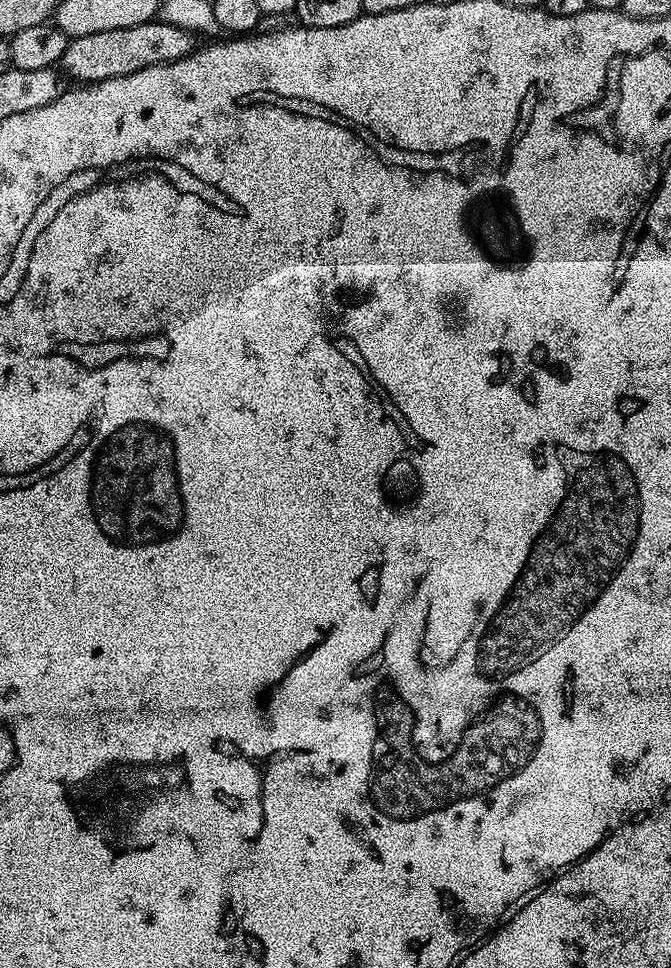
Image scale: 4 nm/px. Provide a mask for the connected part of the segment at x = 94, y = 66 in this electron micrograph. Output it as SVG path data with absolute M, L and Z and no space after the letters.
M147 20L138 26L126 26L118 30L98 30L98 34L82 34L71 37L66 46L66 54L60 59L59 67L63 75L81 85L97 84L110 78L122 78L146 66L169 64L181 60L195 52L198 40L195 35L176 26L165 24L163 20Z

